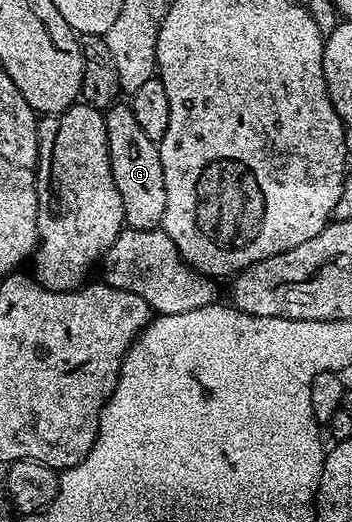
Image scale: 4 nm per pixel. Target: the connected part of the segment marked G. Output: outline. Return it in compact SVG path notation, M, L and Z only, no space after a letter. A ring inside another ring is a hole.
M131 104L109 105L104 113L108 158L114 187L122 195L124 224L130 229L159 229L164 223L166 211L166 179L162 175L160 146L145 135L138 119L134 119Z

